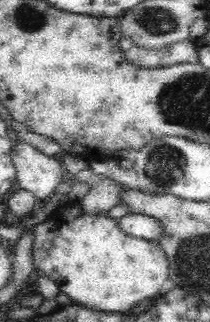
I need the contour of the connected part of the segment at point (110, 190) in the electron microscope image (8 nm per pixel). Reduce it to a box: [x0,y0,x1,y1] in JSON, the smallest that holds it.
[79,176,119,214]

